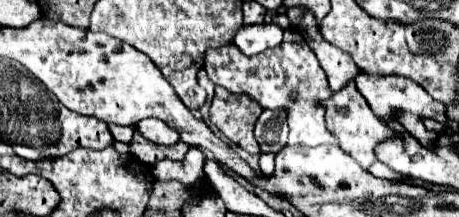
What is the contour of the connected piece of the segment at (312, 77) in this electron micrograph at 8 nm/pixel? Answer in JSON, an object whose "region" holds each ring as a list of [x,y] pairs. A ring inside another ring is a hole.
{"region":[[[296,27],[286,29],[284,41],[270,51],[262,51],[258,55],[246,57],[238,47],[232,43],[210,49],[206,53],[204,65],[210,81],[214,85],[226,87],[228,91],[240,91],[254,97],[264,109],[288,109],[288,125],[290,137],[288,143],[304,143],[304,145],[317,146],[326,141],[326,123],[322,115],[322,107],[318,107],[318,99],[328,99],[332,95],[328,87],[326,73],[322,71],[316,55],[312,55],[310,47],[306,45],[302,33]],[[290,91],[298,93],[298,99],[290,99]]]}

